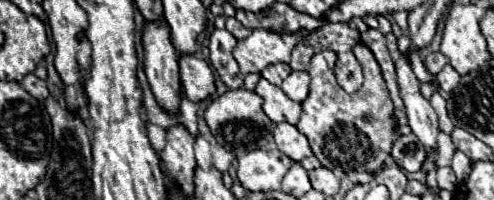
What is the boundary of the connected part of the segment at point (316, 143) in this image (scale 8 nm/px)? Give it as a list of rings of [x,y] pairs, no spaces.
[[[359,43],[353,47],[353,55],[361,63],[365,75],[363,87],[353,95],[345,93],[335,79],[333,69],[337,55],[333,51],[319,51],[313,55],[307,69],[307,73],[311,75],[311,91],[309,97],[301,103],[303,113],[297,129],[309,139],[309,145],[323,167],[341,167],[345,173],[377,171],[389,157],[391,145],[399,139],[397,121],[393,115],[393,101],[389,99],[389,91],[373,53]]]

